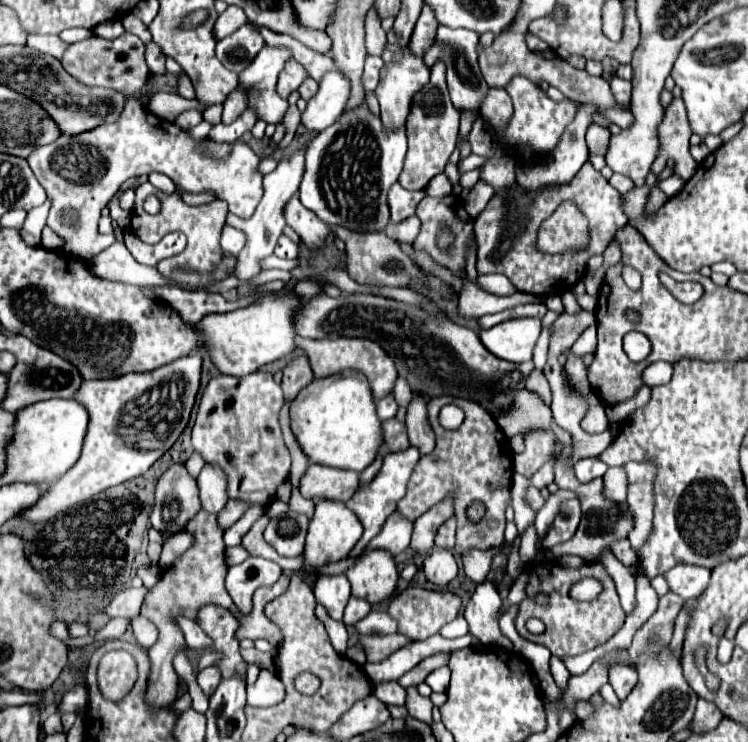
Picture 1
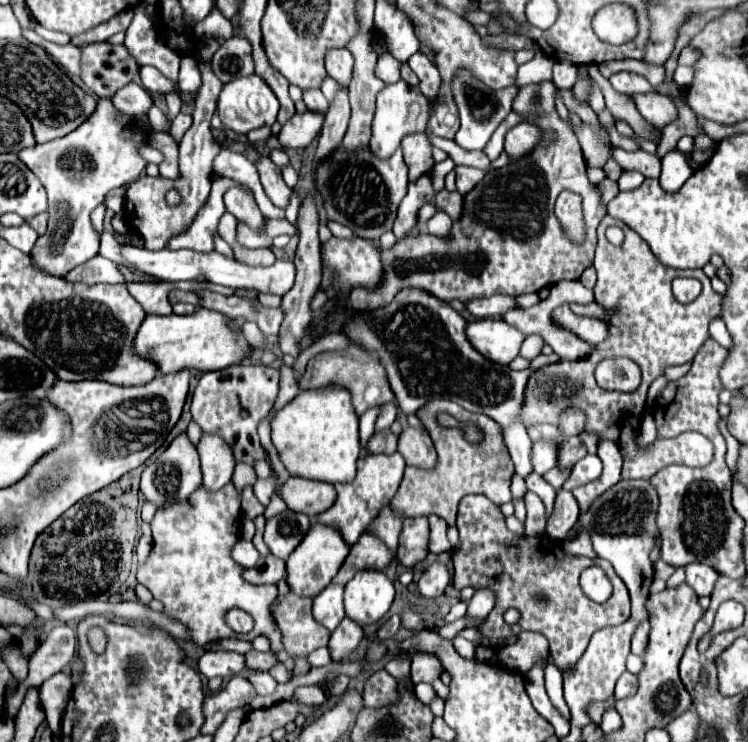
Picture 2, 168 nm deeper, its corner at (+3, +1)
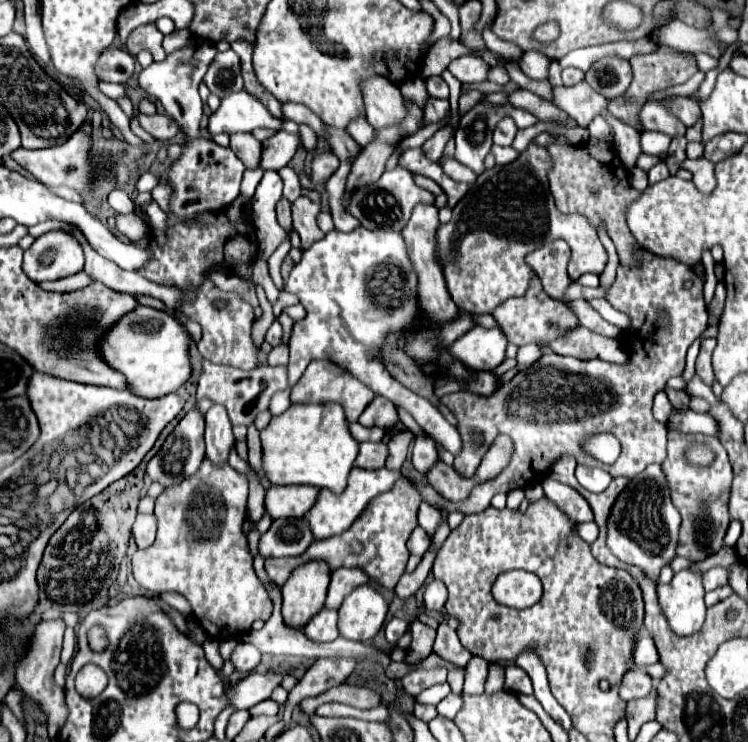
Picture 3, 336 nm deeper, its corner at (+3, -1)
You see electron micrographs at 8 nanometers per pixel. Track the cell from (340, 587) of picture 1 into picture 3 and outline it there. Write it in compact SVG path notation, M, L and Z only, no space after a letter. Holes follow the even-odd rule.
M323 606L307 624L305 634L315 642L331 642L339 636L337 628L337 610Z

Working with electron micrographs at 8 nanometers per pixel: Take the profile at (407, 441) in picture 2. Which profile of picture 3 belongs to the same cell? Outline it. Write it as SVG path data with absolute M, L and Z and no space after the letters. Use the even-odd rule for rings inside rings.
M435 462L425 474L425 478L439 494L447 496L447 500L453 500L453 502L467 496L467 492L471 492L471 484L475 482L459 476L451 466L443 462Z

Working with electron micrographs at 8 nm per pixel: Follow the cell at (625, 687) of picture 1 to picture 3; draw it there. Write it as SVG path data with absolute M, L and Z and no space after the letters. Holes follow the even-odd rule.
M629 670L619 686L619 696L627 702L647 696L651 690L653 690L653 680L643 670Z

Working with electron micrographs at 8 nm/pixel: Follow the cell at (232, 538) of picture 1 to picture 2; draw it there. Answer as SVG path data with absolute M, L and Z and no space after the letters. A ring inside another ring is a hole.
M271 466L271 476L269 478L265 478L265 480L257 480L255 482L255 486L253 486L253 491L261 504L270 503L271 496L275 490L275 484L277 484L277 480L279 480L279 476L277 476L277 472L275 472L275 468Z

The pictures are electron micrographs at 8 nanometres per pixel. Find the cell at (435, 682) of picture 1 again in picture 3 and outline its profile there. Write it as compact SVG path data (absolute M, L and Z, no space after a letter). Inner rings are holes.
M450 692L448 696L436 706L436 709L439 715L453 720L462 707L463 700L461 696Z

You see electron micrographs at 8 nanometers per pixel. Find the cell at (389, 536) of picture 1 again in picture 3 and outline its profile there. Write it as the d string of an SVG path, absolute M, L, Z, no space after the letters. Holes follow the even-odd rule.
M337 568L331 574L331 584L327 592L327 608L339 608L343 598L357 586L369 582L369 576L361 568Z

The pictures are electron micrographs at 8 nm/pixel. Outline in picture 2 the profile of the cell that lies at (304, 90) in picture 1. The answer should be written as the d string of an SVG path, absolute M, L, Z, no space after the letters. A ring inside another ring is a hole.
M305 90L303 92L303 102L307 104L309 110L315 110L319 114L327 114L327 108L329 108L329 102L327 98L321 94L321 90Z

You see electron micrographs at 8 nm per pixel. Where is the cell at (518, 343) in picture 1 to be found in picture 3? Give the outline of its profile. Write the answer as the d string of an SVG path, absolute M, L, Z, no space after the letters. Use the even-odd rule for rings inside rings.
M475 326L451 344L451 352L471 368L493 370L505 360L507 338L499 328Z

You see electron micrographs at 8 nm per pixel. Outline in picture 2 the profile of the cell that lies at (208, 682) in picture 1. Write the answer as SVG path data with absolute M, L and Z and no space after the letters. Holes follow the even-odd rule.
M207 650L199 658L199 672L211 680L215 676L223 676L229 680L245 670L245 656L239 652L225 652L225 650Z

